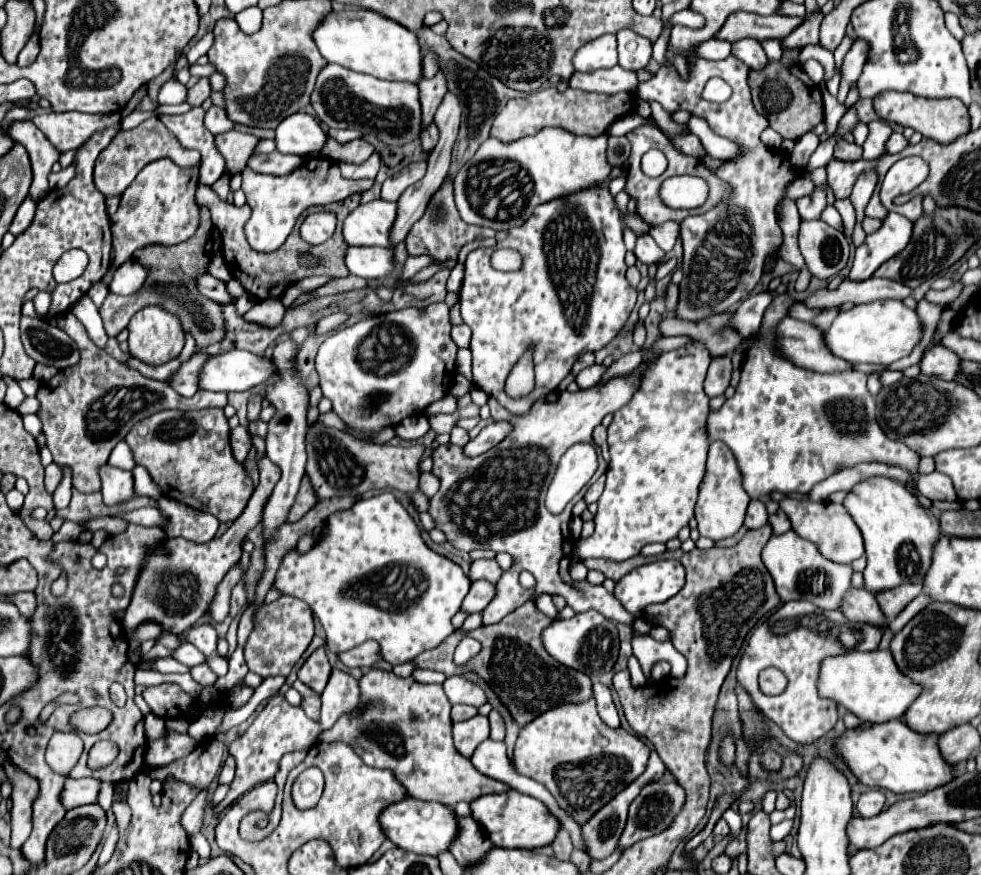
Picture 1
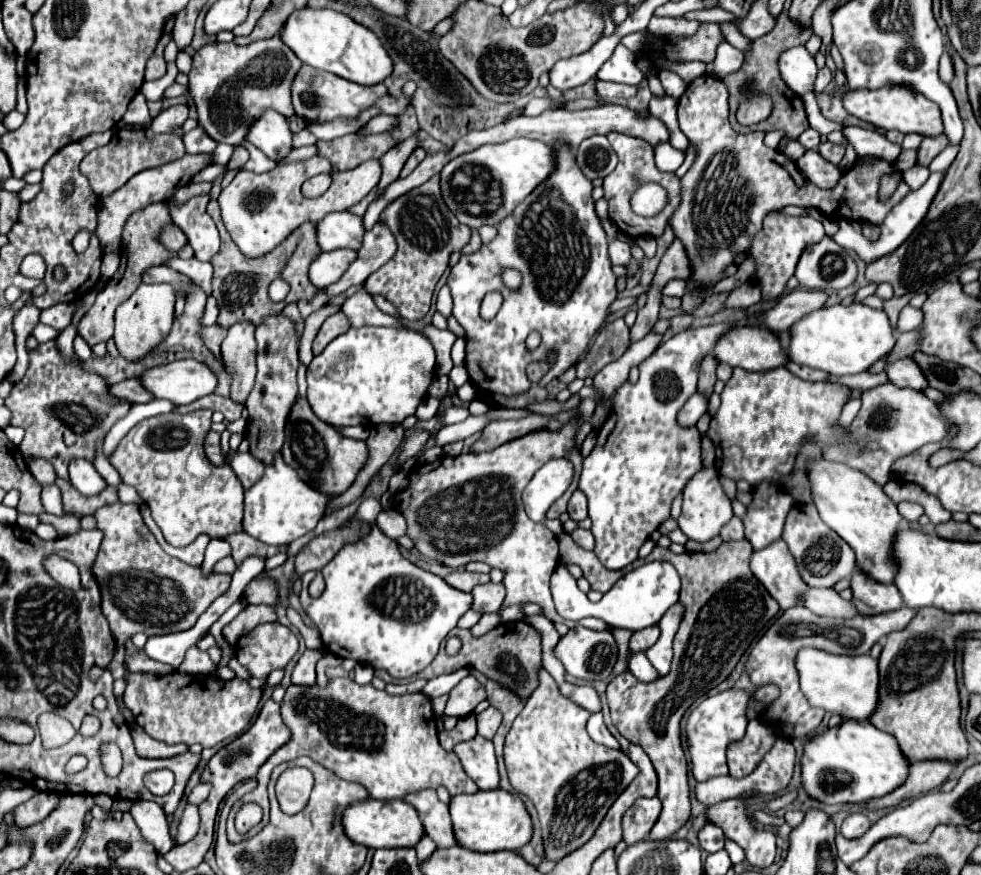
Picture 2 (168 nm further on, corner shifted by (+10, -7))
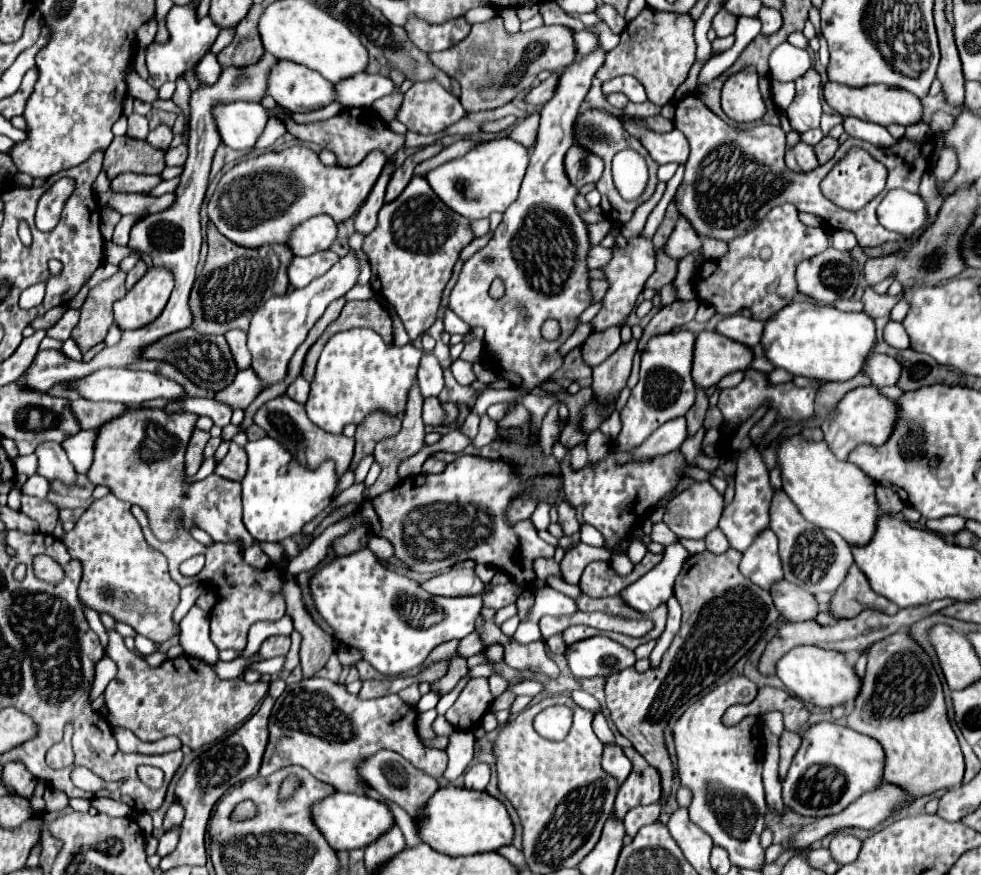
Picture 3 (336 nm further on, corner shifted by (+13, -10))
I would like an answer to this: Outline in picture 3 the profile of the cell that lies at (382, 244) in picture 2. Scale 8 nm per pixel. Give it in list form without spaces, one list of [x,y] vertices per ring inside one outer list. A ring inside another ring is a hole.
[[[350,250],[344,258],[340,258],[322,278],[316,278],[306,288],[288,292],[284,296],[270,298],[250,320],[248,330],[248,350],[252,354],[252,370],[260,378],[262,386],[268,388],[272,384],[284,382],[288,376],[288,364],[296,348],[306,340],[310,328],[324,314],[330,302],[344,296],[360,276],[360,262],[354,250]]]

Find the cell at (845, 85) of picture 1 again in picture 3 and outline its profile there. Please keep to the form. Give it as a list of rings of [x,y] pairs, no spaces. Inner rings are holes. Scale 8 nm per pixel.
[[[810,68],[804,76],[796,80],[796,96],[792,106],[788,106],[788,118],[796,132],[806,132],[820,126],[822,116],[822,80],[820,74]]]

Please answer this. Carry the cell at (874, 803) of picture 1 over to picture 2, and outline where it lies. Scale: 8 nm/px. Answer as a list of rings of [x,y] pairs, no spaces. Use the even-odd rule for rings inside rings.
[[[851,813],[847,815],[847,819],[843,821],[839,833],[845,837],[845,839],[857,839],[859,835],[863,835],[867,829],[871,827],[869,819],[863,815],[863,813]]]

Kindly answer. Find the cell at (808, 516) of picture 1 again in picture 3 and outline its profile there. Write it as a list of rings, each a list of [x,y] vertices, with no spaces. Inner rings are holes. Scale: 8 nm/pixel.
[[[778,490],[772,498],[770,506],[770,530],[776,532],[780,540],[780,558],[784,568],[784,580],[812,592],[834,592],[846,578],[848,568],[854,564],[850,544],[840,538],[840,534],[832,530],[822,530],[812,526],[812,522],[804,520],[800,510],[792,504],[792,500]]]

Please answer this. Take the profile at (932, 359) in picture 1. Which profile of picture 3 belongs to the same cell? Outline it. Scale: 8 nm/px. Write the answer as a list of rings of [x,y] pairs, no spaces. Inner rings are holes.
[[[870,354],[866,358],[864,370],[876,388],[896,386],[900,380],[900,372],[902,372],[900,362],[896,358],[884,356],[884,354]]]

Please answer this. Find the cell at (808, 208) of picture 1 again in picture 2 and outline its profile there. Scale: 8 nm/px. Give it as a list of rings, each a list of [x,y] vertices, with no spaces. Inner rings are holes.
[[[773,211],[765,217],[763,229],[751,241],[751,251],[749,251],[749,255],[755,261],[753,281],[761,287],[763,301],[779,299],[785,293],[785,285],[795,273],[799,255],[805,251],[805,247],[819,243],[819,239],[823,237],[825,237],[823,223],[813,217],[781,217],[779,211]]]

